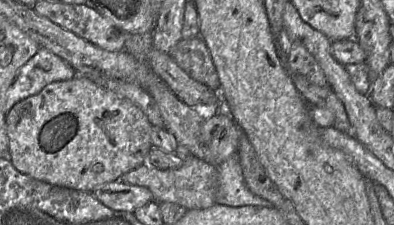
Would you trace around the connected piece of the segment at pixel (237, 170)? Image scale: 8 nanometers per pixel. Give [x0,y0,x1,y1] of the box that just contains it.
[215,152,273,207]

